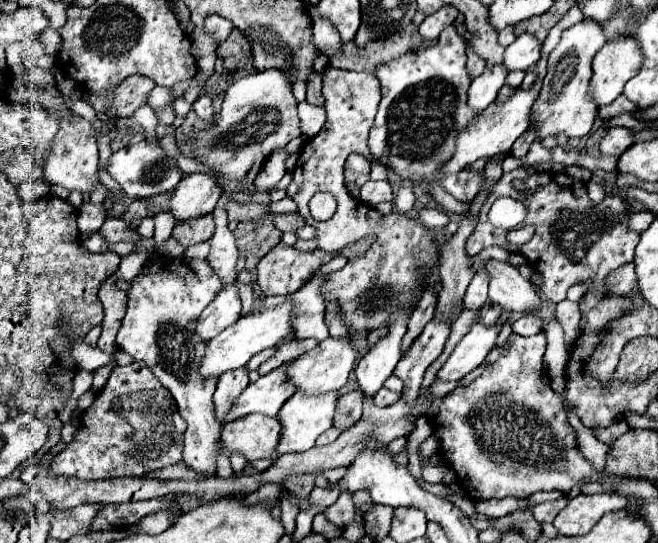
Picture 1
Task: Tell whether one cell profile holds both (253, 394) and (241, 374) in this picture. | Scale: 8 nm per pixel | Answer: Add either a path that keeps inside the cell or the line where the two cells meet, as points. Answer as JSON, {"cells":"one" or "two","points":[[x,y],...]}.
{"cells":"two","points":[[224,423],[225,416],[233,407],[234,399],[237,399],[237,396],[250,384]]}

